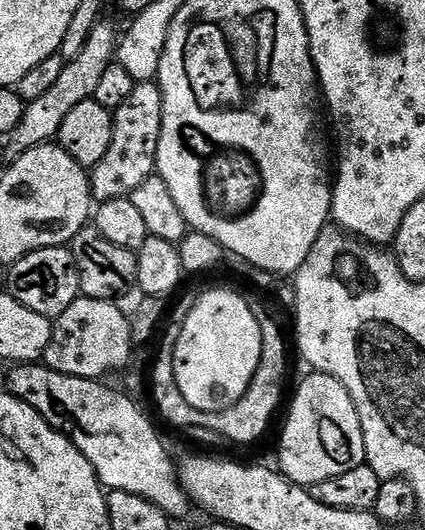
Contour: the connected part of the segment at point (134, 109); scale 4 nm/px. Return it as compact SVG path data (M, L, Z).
M137 82L130 98L115 108L112 121L112 142L103 159L91 168L89 183L92 187L92 198L101 203L106 200L127 198L134 188L141 187L154 174L154 143L160 136L162 125L162 101L155 82Z

